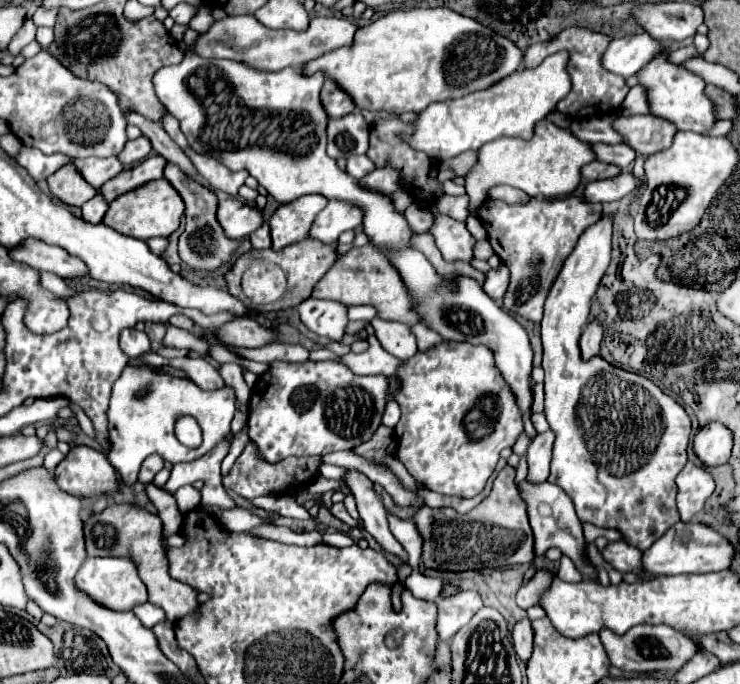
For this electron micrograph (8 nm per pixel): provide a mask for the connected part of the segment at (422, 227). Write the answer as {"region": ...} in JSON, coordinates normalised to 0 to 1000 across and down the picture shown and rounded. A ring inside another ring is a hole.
{"region":[[[551,301],[551,307],[546,310],[549,322],[551,322],[551,330],[559,336],[559,339],[578,339],[581,330],[586,327],[586,313],[576,304],[576,301]]]}

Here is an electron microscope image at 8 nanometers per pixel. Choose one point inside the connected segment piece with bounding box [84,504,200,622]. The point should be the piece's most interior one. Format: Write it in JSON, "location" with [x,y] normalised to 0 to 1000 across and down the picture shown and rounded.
{"location":[173,776]}

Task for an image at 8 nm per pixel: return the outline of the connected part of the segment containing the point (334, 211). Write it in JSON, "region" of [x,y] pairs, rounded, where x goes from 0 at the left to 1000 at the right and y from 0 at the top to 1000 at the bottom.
{"region":[[[446,292],[443,301],[424,322],[419,348],[432,351],[438,357],[449,357],[462,339],[484,333],[489,327],[489,319],[492,310],[484,301],[462,292]]]}

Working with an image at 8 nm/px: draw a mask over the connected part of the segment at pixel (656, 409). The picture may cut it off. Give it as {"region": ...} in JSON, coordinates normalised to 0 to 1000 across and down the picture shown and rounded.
{"region":[[[814,316],[811,325],[805,325],[803,330],[797,330],[795,336],[789,336],[789,342],[784,345],[776,368],[770,371],[770,377],[765,377],[751,412],[746,415],[743,421],[743,430],[738,436],[738,444],[735,444],[735,465],[732,465],[732,506],[735,506],[735,523],[732,523],[732,538],[738,544],[738,553],[735,553],[735,573],[738,573],[738,611],[741,611],[741,620],[746,626],[746,632],[751,635],[751,646],[749,646],[749,664],[746,664],[746,690],[743,690],[743,699],[741,705],[749,705],[754,708],[776,734],[776,743],[778,743],[778,751],[786,763],[797,763],[803,769],[816,769],[816,772],[827,772],[827,775],[835,775],[841,781],[841,789],[862,804],[876,804],[905,769],[911,769],[916,760],[919,760],[919,751],[916,751],[916,743],[914,743],[914,696],[916,690],[922,687],[922,681],[927,678],[927,655],[930,655],[930,643],[932,643],[932,611],[930,605],[924,602],[924,596],[903,576],[897,576],[881,556],[870,553],[870,550],[862,550],[857,544],[849,544],[849,541],[841,541],[841,538],[832,538],[827,535],[824,529],[819,529],[814,520],[803,520],[797,526],[789,526],[786,518],[784,518],[784,488],[786,488],[786,480],[792,477],[795,471],[795,462],[797,462],[797,447],[800,447],[800,436],[811,418],[811,409],[814,404],[819,401],[822,395],[822,386],[824,386],[824,348],[827,348],[827,330],[824,330],[824,319],[822,316]]]}

